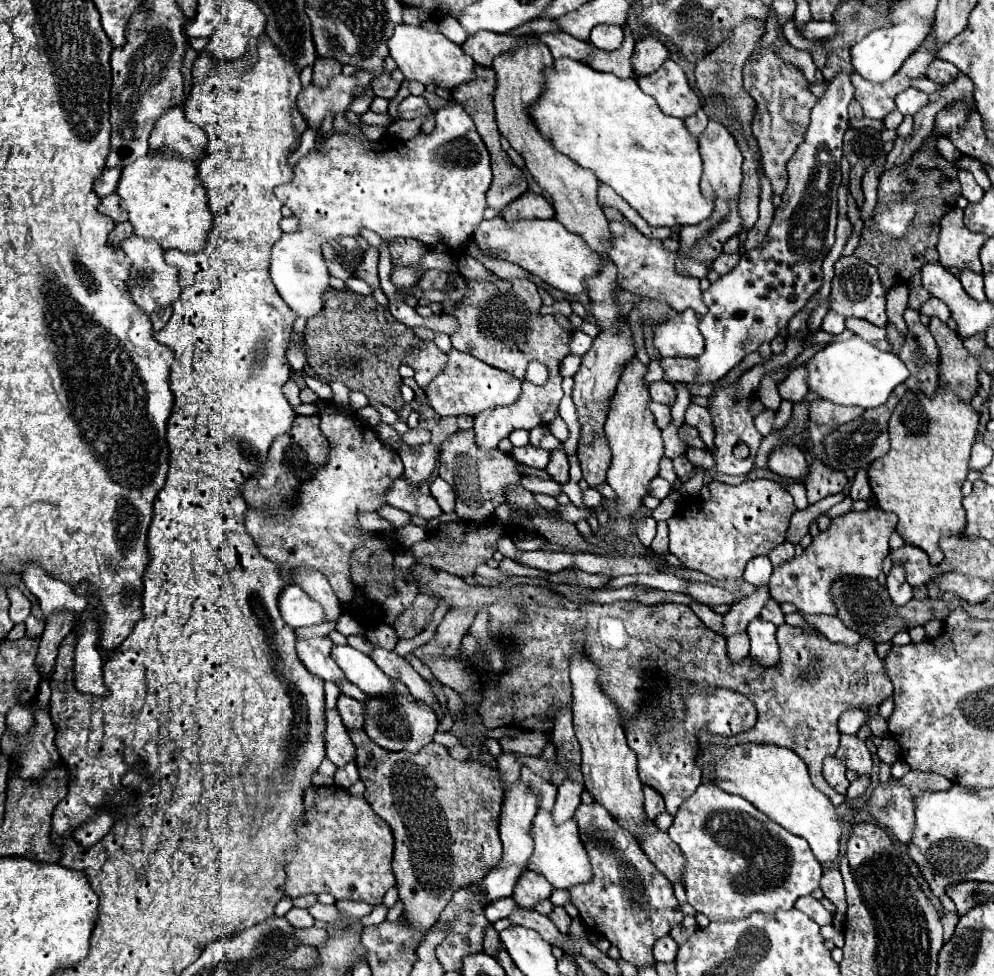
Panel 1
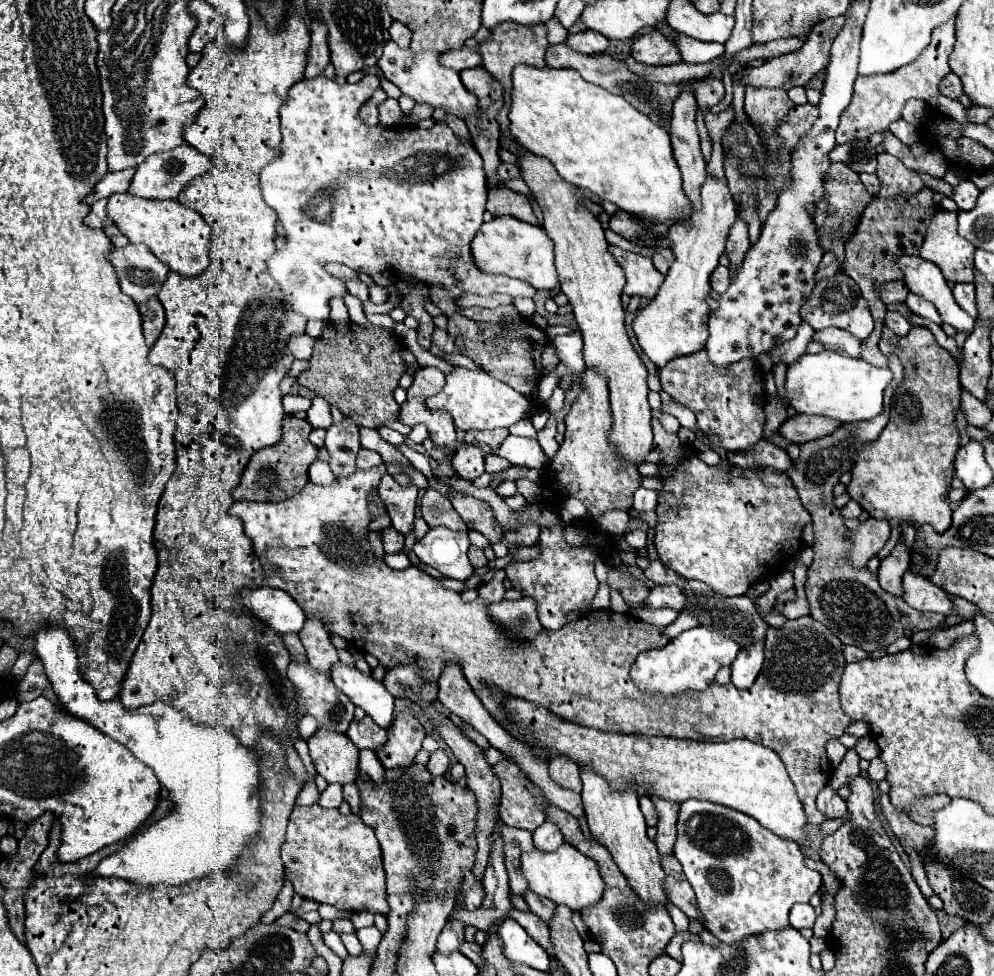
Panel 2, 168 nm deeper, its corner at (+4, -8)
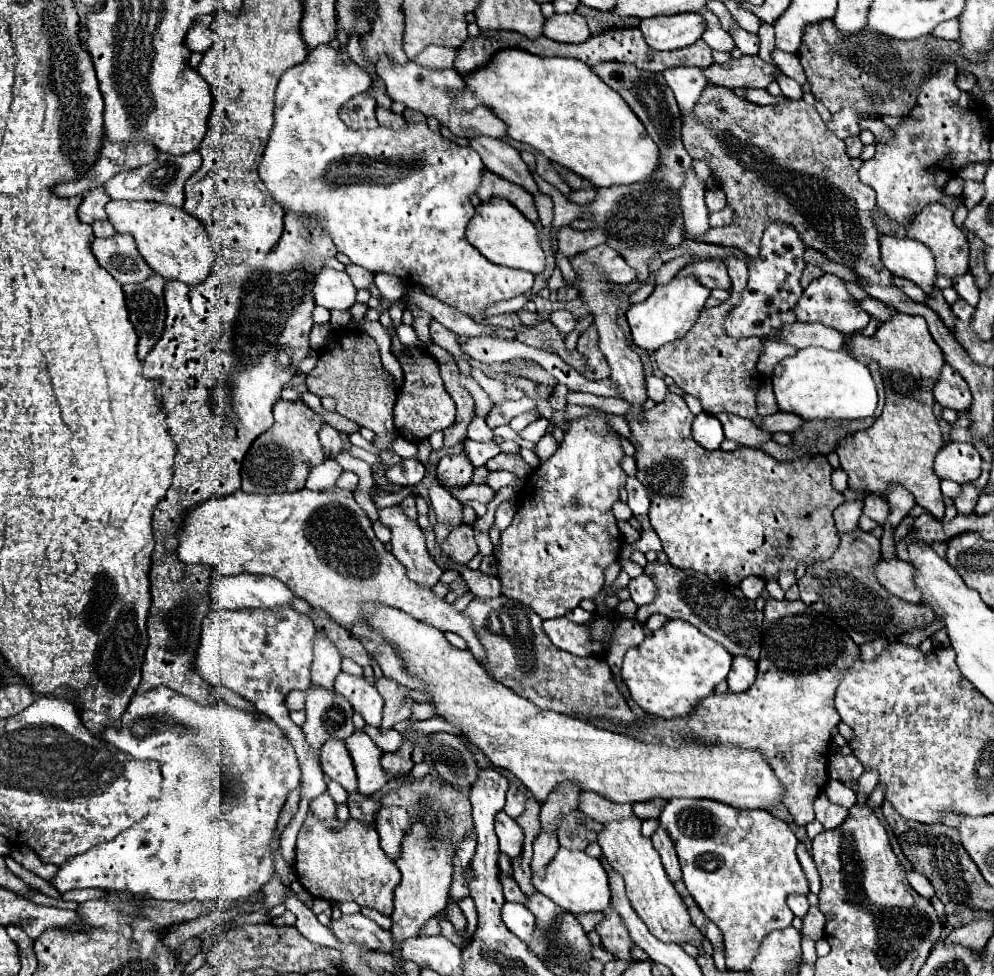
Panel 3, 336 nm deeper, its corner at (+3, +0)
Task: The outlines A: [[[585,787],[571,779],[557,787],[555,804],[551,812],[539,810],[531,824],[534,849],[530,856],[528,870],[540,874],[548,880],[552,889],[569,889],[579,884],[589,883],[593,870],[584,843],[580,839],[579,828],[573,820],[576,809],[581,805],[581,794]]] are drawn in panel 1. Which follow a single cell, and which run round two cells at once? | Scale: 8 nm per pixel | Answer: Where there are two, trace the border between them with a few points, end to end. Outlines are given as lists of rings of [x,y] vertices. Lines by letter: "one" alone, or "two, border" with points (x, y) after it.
A: two, border (551, 812), (551, 819), (557, 824), (561, 824), (570, 818), (572, 819)

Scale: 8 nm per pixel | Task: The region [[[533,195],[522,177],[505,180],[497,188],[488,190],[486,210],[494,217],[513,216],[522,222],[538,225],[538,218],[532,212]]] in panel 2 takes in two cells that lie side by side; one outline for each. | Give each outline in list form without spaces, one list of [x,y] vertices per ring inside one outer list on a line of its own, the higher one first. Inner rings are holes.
[[[522,177],[505,180],[502,184],[509,190],[518,192],[519,194],[524,194],[529,199],[533,200],[533,195],[529,192],[529,188],[527,188],[527,184]]]
[[[501,184],[488,190],[486,210],[494,217],[509,215],[522,222],[538,225],[538,218],[532,212],[531,201],[526,195],[509,190]]]

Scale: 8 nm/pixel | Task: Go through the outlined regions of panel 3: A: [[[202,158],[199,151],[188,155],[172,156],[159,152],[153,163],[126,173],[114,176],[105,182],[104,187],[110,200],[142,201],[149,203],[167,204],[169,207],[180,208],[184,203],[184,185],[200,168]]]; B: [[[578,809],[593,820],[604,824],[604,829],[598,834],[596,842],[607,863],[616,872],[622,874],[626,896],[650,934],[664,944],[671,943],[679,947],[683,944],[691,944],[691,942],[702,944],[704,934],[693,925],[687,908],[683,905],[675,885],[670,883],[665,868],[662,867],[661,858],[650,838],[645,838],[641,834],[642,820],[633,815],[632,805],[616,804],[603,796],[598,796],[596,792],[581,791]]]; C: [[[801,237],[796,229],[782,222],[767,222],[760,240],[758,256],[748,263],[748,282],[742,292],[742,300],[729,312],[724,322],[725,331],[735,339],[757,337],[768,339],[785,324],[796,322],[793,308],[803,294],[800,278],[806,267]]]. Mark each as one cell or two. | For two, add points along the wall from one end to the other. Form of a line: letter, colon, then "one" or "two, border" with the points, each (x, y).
A: one
B: two, border (632, 815), (623, 819), (609, 821), (604, 825)
C: one

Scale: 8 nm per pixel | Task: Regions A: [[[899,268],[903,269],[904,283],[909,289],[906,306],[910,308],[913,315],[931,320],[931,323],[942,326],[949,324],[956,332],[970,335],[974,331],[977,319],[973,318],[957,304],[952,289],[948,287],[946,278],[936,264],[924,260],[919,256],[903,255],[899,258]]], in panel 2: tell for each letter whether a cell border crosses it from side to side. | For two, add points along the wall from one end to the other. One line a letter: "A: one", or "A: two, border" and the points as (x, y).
A: two, border (909, 293), (916, 293), (927, 299), (943, 321)

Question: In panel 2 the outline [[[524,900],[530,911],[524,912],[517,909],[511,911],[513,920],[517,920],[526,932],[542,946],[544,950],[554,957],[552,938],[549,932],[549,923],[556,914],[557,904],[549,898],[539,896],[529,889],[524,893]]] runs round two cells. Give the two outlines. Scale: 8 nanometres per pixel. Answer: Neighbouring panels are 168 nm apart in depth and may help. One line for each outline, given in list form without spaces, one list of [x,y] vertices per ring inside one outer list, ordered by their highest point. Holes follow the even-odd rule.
[[[529,889],[524,893],[523,898],[526,900],[530,911],[539,916],[539,920],[545,922],[546,925],[551,923],[556,914],[557,904],[555,902],[544,896],[539,896],[539,894],[535,894]]]
[[[517,909],[511,911],[511,917],[513,920],[517,920],[525,928],[526,932],[542,946],[544,950],[552,957],[554,957],[554,949],[552,944],[552,938],[549,932],[549,925],[539,920],[539,916],[531,911],[524,912]]]

